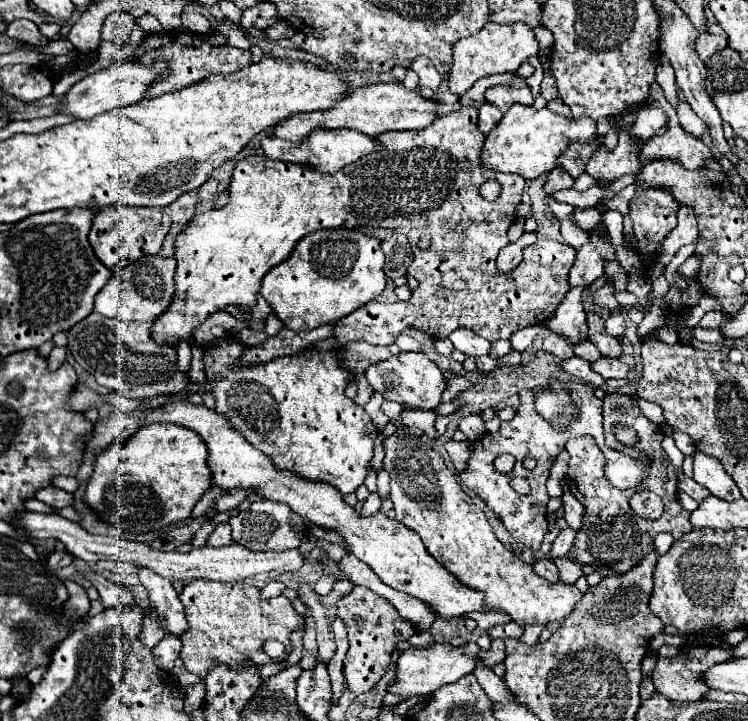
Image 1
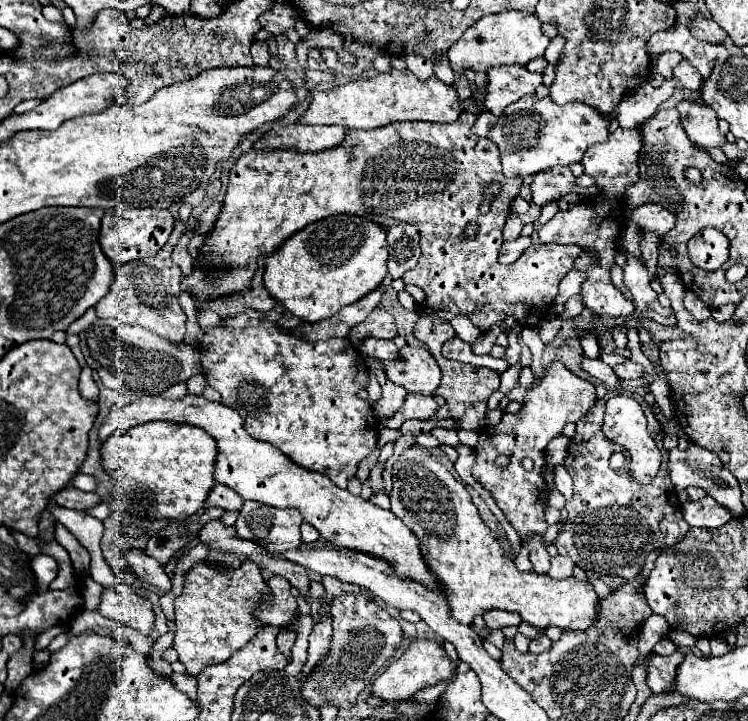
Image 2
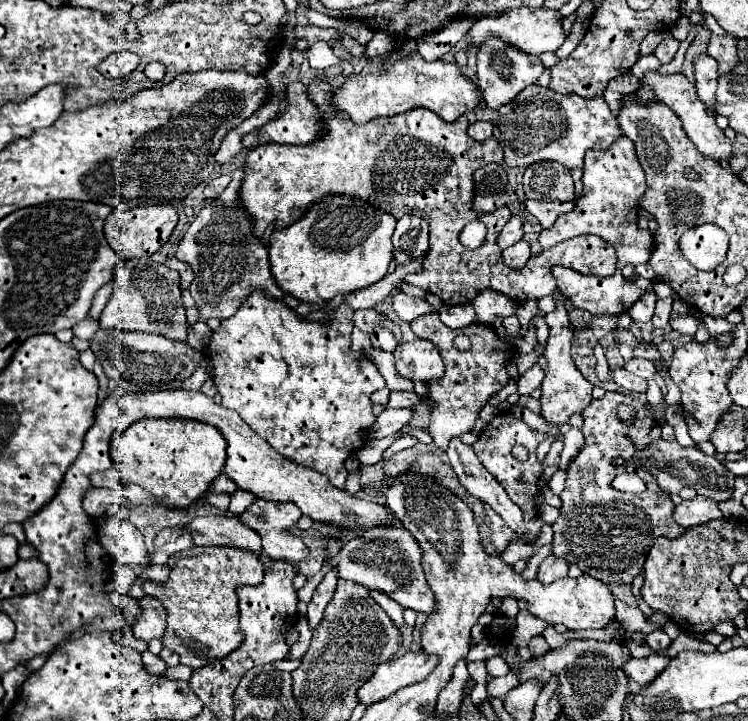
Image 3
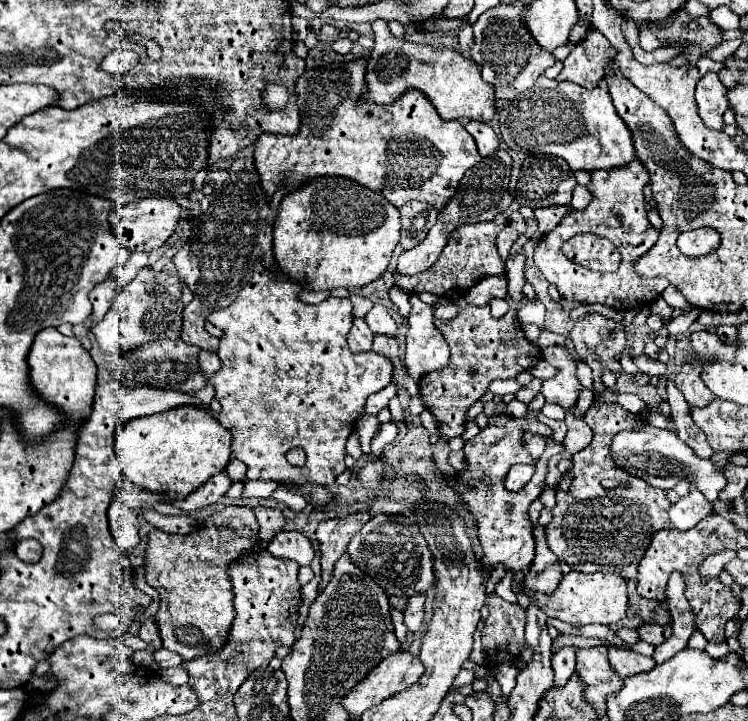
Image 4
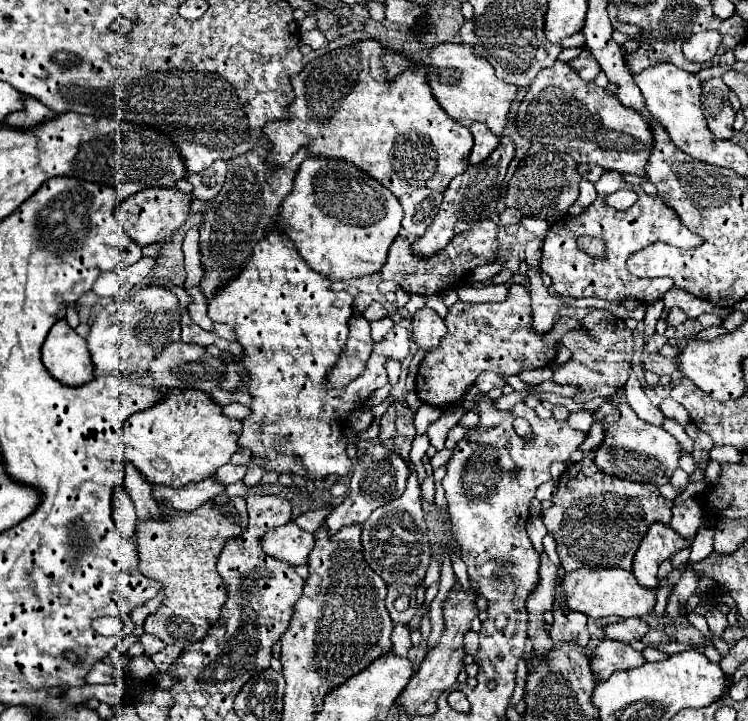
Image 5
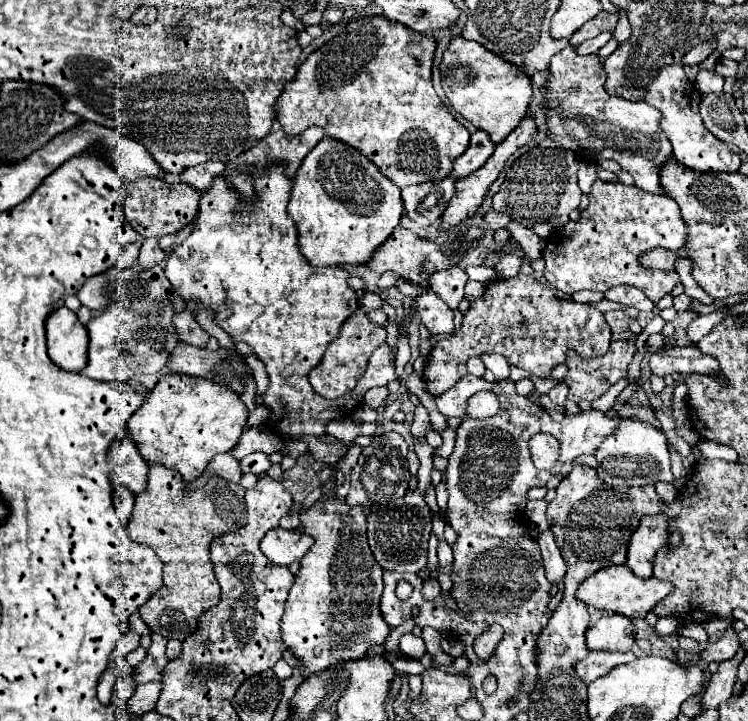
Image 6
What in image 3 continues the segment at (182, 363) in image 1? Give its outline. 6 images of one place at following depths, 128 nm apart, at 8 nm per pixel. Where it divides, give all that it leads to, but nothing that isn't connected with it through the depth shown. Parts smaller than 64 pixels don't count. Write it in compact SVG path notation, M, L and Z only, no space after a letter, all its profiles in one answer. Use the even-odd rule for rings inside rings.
M132 258L116 272L120 286L114 288L106 308L100 314L100 328L124 328L154 332L172 340L186 342L186 310L180 292L180 274L150 258Z

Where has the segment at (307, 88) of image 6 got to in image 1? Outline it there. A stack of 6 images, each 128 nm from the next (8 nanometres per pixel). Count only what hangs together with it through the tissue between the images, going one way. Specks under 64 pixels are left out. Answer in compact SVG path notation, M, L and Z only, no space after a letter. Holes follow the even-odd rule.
M458 108L438 116L422 130L384 132L376 140L382 144L380 152L372 152L372 156L342 168L336 176L318 176L320 172L312 172L312 168L268 160L266 156L250 156L236 162L230 182L230 202L220 210L208 210L194 216L176 236L176 292L166 312L152 322L152 338L156 344L176 348L180 340L190 342L194 330L204 320L208 320L214 312L226 310L228 306L238 306L242 312L248 312L248 308L256 304L256 294L266 272L286 260L300 238L324 228L348 228L364 234L370 234L370 228L404 232L414 254L408 274L414 274L414 278L420 282L406 302L386 304L374 300L352 312L348 320L340 320L340 324L334 326L334 334L342 344L368 342L384 346L392 344L406 328L416 328L432 338L448 338L456 328L462 326L486 338L488 342L496 342L510 340L510 336L522 328L544 324L570 290L568 272L572 268L572 260L576 258L576 250L558 240L540 240L524 248L524 260L512 272L504 274L496 268L498 252L510 244L506 232L512 224L512 218L516 218L516 206L522 202L526 180L516 174L486 170L478 164L480 150L484 146L484 134L478 130L478 110ZM486 180L500 182L500 194L494 202L488 202L480 196L480 184ZM422 236L432 238L432 248L420 250L416 246Z

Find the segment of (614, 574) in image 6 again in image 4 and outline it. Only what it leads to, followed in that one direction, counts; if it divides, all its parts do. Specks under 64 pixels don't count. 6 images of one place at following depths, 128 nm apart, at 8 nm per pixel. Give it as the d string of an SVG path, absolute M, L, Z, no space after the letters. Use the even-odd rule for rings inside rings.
M570 572L562 578L558 588L552 594L532 592L524 588L524 594L536 602L536 606L552 618L558 618L572 626L586 626L586 624L616 624L626 616L626 580L614 574L582 574Z

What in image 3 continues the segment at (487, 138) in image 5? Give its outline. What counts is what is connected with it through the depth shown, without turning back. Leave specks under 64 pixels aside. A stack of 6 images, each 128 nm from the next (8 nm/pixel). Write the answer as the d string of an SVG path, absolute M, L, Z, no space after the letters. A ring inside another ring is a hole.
M474 122L474 124L470 124L468 134L470 134L474 140L482 142L482 140L486 140L486 138L492 136L492 122Z

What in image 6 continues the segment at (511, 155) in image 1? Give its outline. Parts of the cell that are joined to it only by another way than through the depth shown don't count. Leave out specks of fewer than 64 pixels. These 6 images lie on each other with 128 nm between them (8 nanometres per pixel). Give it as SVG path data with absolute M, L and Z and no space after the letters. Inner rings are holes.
M574 46L564 48L550 60L548 78L546 78L546 102L544 106L544 118L546 118L546 134L548 138L560 142L566 150L576 152L586 162L602 162L602 160L614 160L618 162L636 182L640 190L646 190L650 194L662 192L660 190L660 164L672 154L672 144L660 130L660 112L644 102L630 102L624 98L616 98L606 94L604 90L604 68L598 62L596 54L580 56L576 54Z

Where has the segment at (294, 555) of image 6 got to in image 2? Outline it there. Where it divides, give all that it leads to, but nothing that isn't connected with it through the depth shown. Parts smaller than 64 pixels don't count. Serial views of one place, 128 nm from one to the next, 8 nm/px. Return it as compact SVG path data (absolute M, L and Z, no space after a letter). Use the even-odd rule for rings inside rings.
M246 500L236 520L236 532L240 538L258 542L268 552L286 552L300 546L302 522L296 508L273 508Z

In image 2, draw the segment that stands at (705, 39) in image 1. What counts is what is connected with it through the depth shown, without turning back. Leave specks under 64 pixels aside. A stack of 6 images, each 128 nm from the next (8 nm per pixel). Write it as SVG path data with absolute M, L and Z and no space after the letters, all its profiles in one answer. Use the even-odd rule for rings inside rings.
M674 24L664 32L656 32L656 36L648 40L648 52L652 58L670 50L676 50L684 58L688 58L690 64L698 68L698 72L702 72L704 78L708 78L712 64L728 58L728 50L722 44L712 44L706 40L694 38L684 24Z

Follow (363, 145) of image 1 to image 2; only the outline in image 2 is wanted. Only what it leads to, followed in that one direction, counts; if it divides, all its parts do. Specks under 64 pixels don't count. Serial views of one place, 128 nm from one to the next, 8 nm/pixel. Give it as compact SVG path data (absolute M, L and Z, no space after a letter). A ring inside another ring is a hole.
M292 124L286 128L288 134L296 140L294 148L298 152L324 152L336 148L344 142L346 128L340 126L300 126Z

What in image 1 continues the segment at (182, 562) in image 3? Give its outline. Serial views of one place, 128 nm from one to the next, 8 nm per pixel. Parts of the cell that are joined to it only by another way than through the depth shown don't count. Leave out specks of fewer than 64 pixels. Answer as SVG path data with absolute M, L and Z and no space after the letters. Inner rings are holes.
M192 580L188 582L188 586L182 590L180 594L180 600L184 604L184 614L186 614L186 620L190 624L188 632L184 632L184 636L180 636L182 640L182 660L184 660L184 666L188 672L204 678L210 668L214 664L226 664L228 668L238 668L242 662L250 662L254 666L264 666L270 662L270 658L264 654L264 642L274 638L274 640L280 640L280 642L286 642L288 646L292 644L290 642L290 636L292 632L296 630L302 630L306 624L304 624L304 618L292 608L290 600L284 598L284 596L276 596L276 598L270 598L270 600L260 600L260 590L254 588L254 586L248 586L248 584L242 584L242 582L212 582L212 580Z

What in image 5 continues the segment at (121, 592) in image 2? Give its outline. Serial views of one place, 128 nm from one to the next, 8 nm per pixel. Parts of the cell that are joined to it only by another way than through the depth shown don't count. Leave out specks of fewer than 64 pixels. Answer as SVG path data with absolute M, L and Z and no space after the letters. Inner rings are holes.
M146 632L140 636L140 642L144 644L144 650L146 650L144 654L146 654L146 656L154 656L154 652L160 652L160 650L166 646L160 638L156 638L156 636L152 636L152 634L146 634Z

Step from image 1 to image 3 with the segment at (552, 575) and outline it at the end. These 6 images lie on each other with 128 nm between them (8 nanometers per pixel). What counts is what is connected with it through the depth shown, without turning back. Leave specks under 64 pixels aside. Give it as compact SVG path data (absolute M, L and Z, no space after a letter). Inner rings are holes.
M454 438L454 440L450 442L446 454L448 454L448 460L450 460L454 472L458 474L458 480L462 482L462 486L466 486L466 488L468 488L476 498L480 498L482 502L488 502L490 508L496 510L496 512L504 518L504 522L506 522L516 534L524 534L524 536L526 536L526 544L536 544L536 538L538 538L538 534L540 534L540 530L542 530L542 526L544 526L544 520L542 520L540 516L536 516L536 518L532 518L532 520L528 520L528 522L522 518L522 510L508 498L508 494L506 494L504 488L496 482L496 478L480 464L480 460L478 460L478 456L474 454L472 446L462 444L460 438Z

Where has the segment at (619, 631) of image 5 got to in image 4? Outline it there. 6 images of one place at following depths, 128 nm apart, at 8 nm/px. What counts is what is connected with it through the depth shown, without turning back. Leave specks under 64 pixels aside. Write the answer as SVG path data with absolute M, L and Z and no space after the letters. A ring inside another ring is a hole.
M640 624L638 628L640 638L652 646L660 646L664 642L664 634L662 634L662 626L656 624Z

